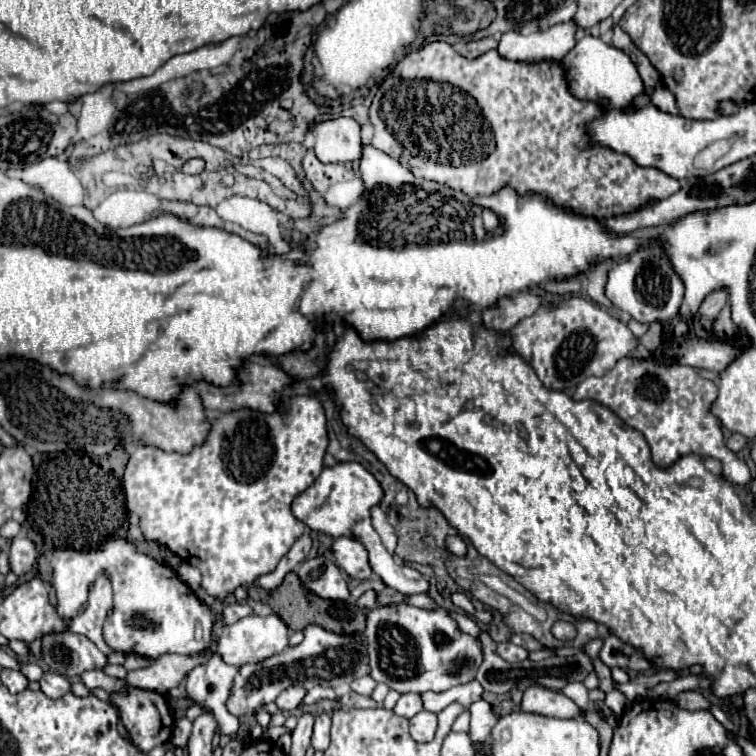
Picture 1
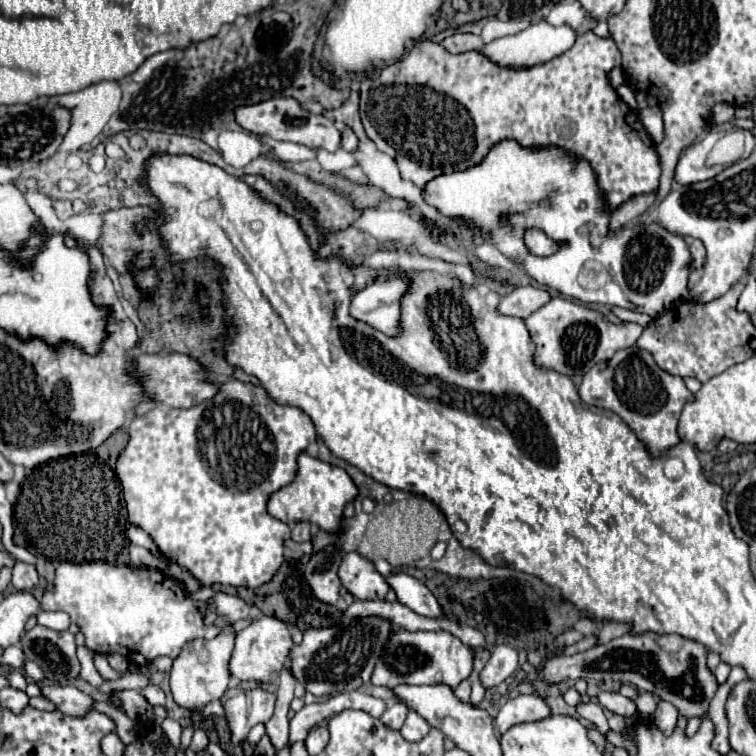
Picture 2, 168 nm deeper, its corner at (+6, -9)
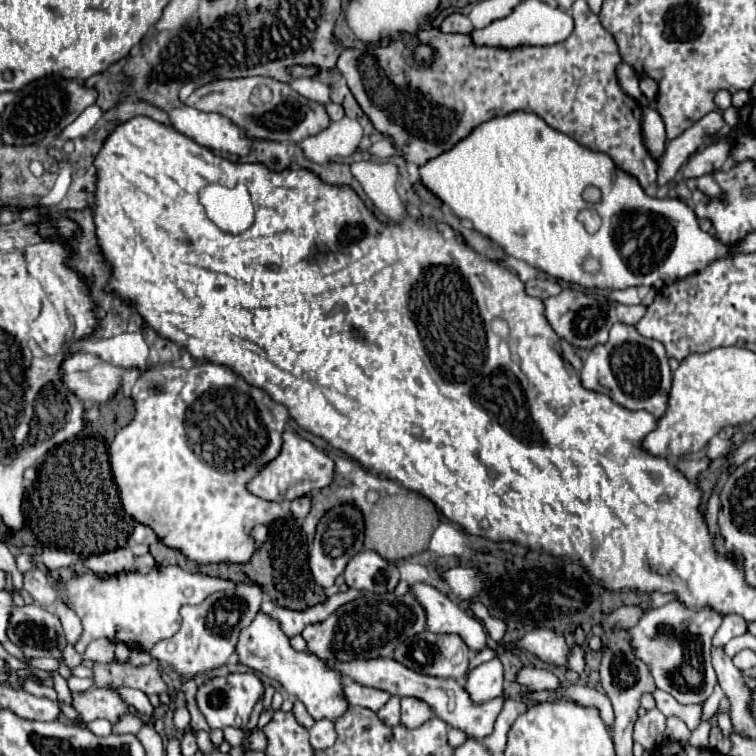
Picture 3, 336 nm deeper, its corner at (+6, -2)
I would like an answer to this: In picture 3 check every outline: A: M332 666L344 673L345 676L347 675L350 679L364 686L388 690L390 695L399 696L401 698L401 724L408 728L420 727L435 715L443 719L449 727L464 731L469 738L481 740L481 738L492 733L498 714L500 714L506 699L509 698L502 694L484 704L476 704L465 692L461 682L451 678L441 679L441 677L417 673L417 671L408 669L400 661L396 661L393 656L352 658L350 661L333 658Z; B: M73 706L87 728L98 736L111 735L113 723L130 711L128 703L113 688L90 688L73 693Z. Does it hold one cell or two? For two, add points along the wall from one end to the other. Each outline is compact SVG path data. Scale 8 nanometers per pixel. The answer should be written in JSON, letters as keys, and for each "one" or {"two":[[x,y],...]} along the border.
{"A":{"two":[[400,697],[419,697],[430,707],[434,714]]},"B":{"two":[[85,722],[103,717],[112,724]]}}

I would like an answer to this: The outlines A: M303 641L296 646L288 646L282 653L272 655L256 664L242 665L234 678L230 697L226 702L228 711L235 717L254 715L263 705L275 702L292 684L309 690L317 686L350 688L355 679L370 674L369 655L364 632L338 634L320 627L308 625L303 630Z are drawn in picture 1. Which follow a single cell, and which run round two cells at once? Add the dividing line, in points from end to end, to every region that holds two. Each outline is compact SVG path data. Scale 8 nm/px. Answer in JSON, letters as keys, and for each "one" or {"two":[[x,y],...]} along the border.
{"A":"one"}

